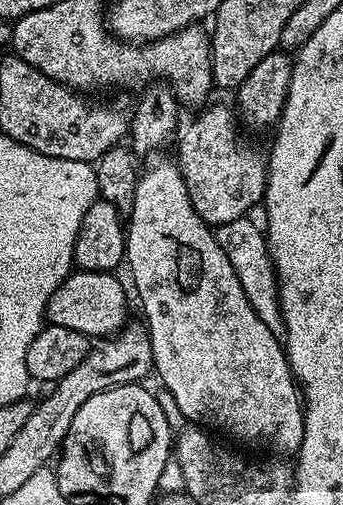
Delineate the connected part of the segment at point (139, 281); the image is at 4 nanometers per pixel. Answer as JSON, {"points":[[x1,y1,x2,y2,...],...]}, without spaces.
{"points":[[159,156,150,159,148,169,146,170,145,166,145,169,140,173,137,190,134,193,134,204,131,205,125,230,127,235,125,262,127,268,131,270,133,282,145,314,145,319,143,320,153,348,154,373,156,375,159,373,159,378,163,381,164,388,171,393,171,398,175,401,176,408,188,418,186,420,188,423,202,424,212,431,220,430,221,433,228,434,229,437,236,438,237,441,244,442,247,446,256,446,259,449,256,451,259,452,270,452,275,456,294,455,298,451,305,432,305,424,303,423,305,407,301,401,300,387,296,383,295,375,291,373,291,365,287,359,284,343,281,341,280,335,269,332,269,328,265,328,265,321,255,314,255,310,249,304,245,290,243,290,243,286,239,282,233,265,225,252,223,252,223,248,219,246,212,227,201,220,196,209,193,208,192,201,189,200,189,192,185,185,184,176,178,163,163,157]]}

